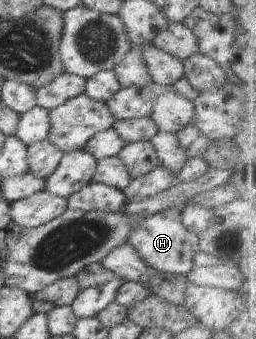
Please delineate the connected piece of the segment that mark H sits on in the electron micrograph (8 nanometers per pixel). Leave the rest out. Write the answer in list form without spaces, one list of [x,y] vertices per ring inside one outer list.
[[[168,208],[142,220],[142,223],[130,233],[128,243],[146,261],[146,265],[156,267],[171,275],[184,275],[194,265],[194,255],[200,252],[199,236],[188,231],[181,220],[181,209]]]

